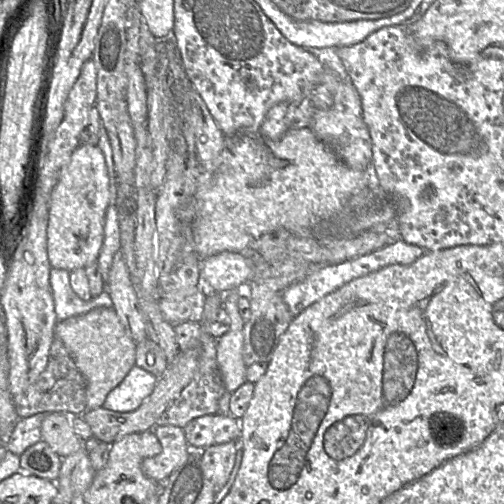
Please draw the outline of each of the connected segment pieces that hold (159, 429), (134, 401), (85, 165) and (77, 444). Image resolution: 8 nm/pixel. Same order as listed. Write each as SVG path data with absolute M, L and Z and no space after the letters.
M157 426L153 429L162 451L145 458L141 463L143 473L156 483L164 483L171 473L183 465L190 456L190 446L182 428Z
M134 365L122 382L108 393L102 407L121 413L135 411L153 392L157 379Z
M79 145L72 153L70 161L61 169L58 182L51 193L47 251L52 268L71 272L77 268L86 268L98 260L103 244L105 214L109 198L109 175L102 151L97 145Z
M60 412L47 413L41 424L41 440L44 440L51 449L60 457L65 458L84 447L83 441L74 433L71 427L71 417L76 415L68 415Z

